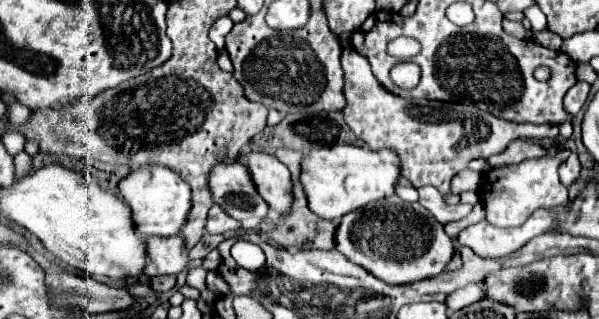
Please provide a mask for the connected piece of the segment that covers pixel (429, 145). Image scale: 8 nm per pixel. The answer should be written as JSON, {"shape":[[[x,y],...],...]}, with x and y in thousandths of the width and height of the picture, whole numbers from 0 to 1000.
{"shape":[[[586,103],[569,110],[569,141],[573,141],[569,204],[573,204],[573,223],[576,223],[573,292],[576,292],[576,317],[579,317],[579,329],[573,335],[576,386],[619,467],[639,467],[639,461],[663,467],[663,480],[669,492],[669,511],[673,511],[669,517],[669,542],[673,542],[673,555],[679,555],[689,574],[693,592],[699,592],[706,580],[723,580],[726,592],[733,592],[736,611],[746,611],[753,555],[760,542],[773,536],[783,505],[790,505],[796,492],[820,492],[820,486],[840,480],[856,436],[873,436],[873,429],[883,429],[883,436],[920,429],[920,436],[927,436],[933,423],[933,398],[930,392],[876,392],[876,386],[836,379],[833,367],[823,367],[820,354],[803,354],[803,342],[796,342],[790,329],[723,317],[723,310],[676,310],[676,304],[663,304],[663,298],[649,292],[626,248],[626,235],[619,229],[619,204],[613,191],[613,179],[599,172],[583,129],[586,129]]]}

